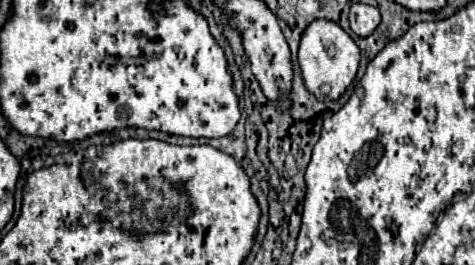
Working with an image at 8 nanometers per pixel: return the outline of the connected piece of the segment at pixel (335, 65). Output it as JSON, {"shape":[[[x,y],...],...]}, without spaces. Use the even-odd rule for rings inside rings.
{"shape":[[[318,18],[306,26],[300,38],[298,48],[298,64],[304,76],[306,88],[318,98],[318,100],[336,100],[356,78],[360,62],[360,50],[356,42],[332,20]]]}

